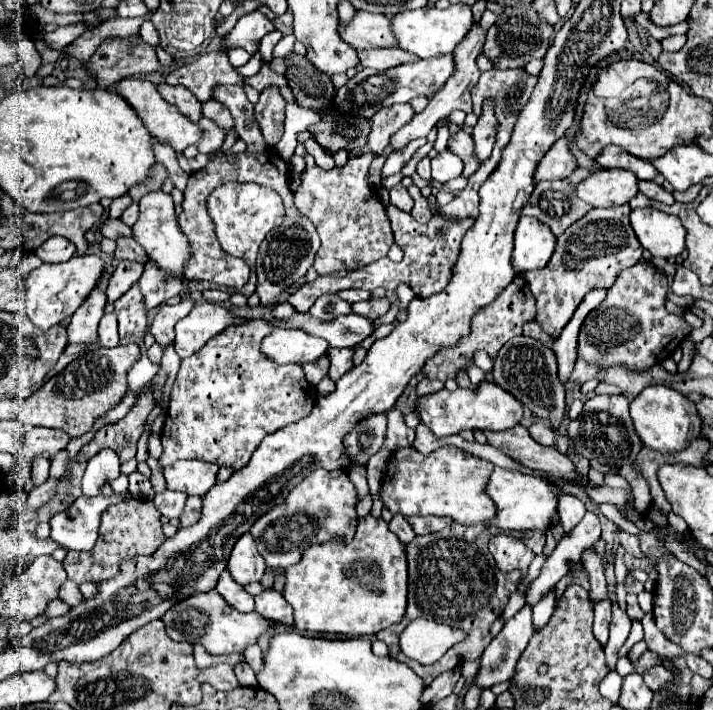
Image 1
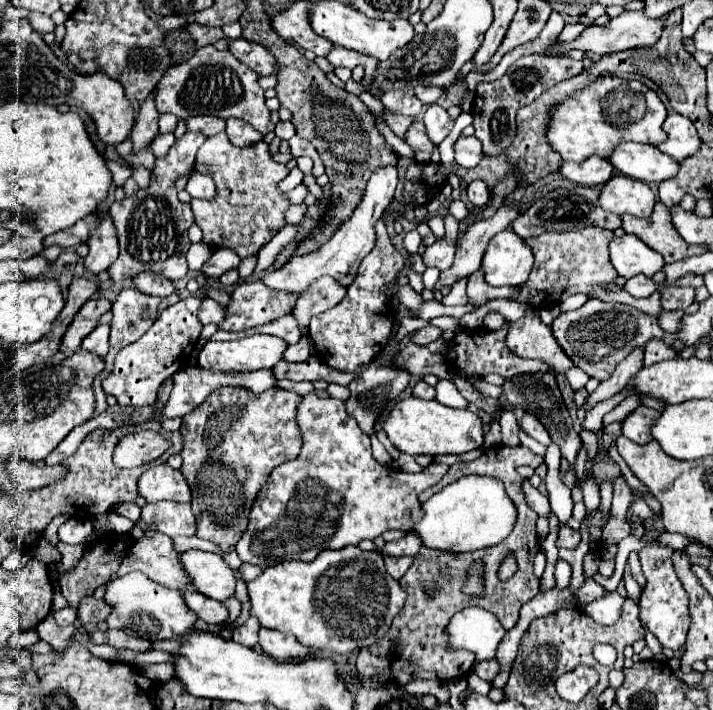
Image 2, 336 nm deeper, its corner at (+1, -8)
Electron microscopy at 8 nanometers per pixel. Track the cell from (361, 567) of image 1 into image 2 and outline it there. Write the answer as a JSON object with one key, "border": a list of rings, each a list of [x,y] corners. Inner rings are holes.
{"border":[[[344,547],[340,551],[322,551],[312,563],[282,561],[270,565],[248,583],[250,615],[258,619],[260,627],[278,629],[296,635],[302,645],[348,655],[362,647],[376,643],[388,631],[392,619],[404,607],[404,589],[386,573],[384,557],[380,553],[368,553],[358,547]]]}

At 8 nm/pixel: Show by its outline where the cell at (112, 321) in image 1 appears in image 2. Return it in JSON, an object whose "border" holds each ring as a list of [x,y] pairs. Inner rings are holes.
{"border":[[[98,325],[90,335],[84,337],[82,349],[96,353],[98,357],[106,357],[108,353],[108,337],[110,337],[110,325]]]}

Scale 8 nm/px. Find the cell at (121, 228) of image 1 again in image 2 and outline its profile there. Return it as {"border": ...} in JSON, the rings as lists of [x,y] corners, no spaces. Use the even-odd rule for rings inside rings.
{"border":[[[186,131],[182,139],[176,139],[164,157],[156,159],[154,179],[146,189],[138,189],[120,203],[112,203],[110,211],[120,239],[120,255],[108,269],[114,281],[132,278],[143,269],[158,271],[170,281],[178,281],[186,275],[186,251],[190,249],[188,229],[194,223],[194,215],[188,203],[178,201],[175,182],[182,173],[190,171],[196,151],[204,141],[206,137],[202,133]]]}

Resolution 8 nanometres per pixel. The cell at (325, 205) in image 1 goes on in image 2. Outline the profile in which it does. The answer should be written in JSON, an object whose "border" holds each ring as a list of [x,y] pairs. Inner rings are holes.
{"border":[[[322,277],[320,281],[316,281],[316,285],[312,285],[312,289],[308,289],[308,293],[304,293],[304,297],[300,297],[296,303],[294,317],[298,321],[298,329],[304,333],[314,315],[324,313],[326,309],[340,303],[344,291],[346,289],[336,285],[332,277]]]}

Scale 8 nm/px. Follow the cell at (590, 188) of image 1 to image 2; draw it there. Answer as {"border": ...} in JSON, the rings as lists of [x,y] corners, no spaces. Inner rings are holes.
{"border":[[[614,175],[604,187],[602,187],[602,193],[600,193],[600,205],[610,211],[610,213],[616,213],[616,215],[634,215],[634,217],[650,217],[652,215],[652,209],[654,209],[654,203],[656,203],[656,195],[652,193],[652,189],[642,183],[642,181],[632,181],[630,177],[624,177],[624,175]]]}

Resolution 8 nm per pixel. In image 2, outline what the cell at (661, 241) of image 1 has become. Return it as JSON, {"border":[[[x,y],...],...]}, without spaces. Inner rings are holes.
{"border":[[[632,235],[614,237],[608,245],[608,251],[616,273],[624,279],[630,279],[634,275],[652,277],[664,267],[664,259],[660,257],[660,253],[648,249],[648,245]]]}

